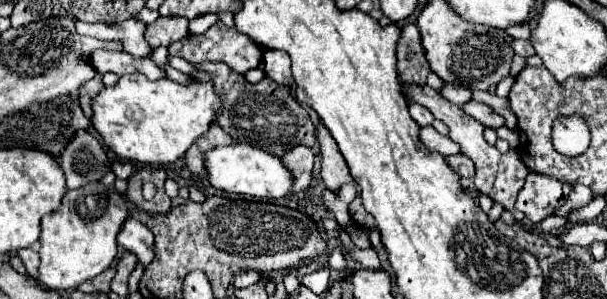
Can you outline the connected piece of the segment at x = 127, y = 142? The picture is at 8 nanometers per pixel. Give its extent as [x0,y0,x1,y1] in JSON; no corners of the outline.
[93,73,221,165]

